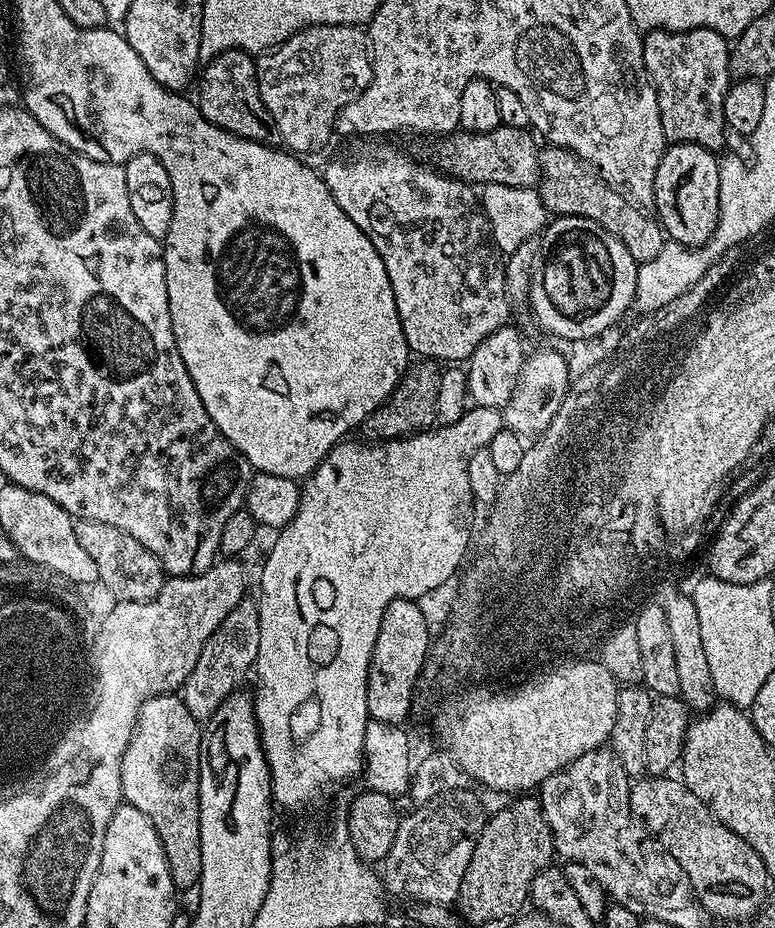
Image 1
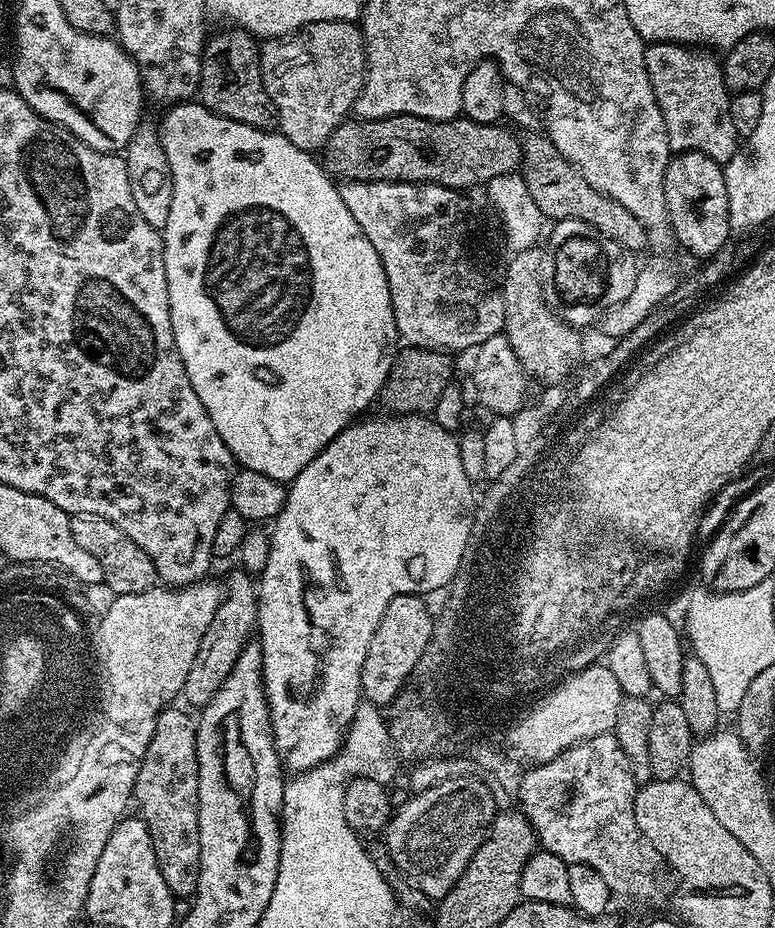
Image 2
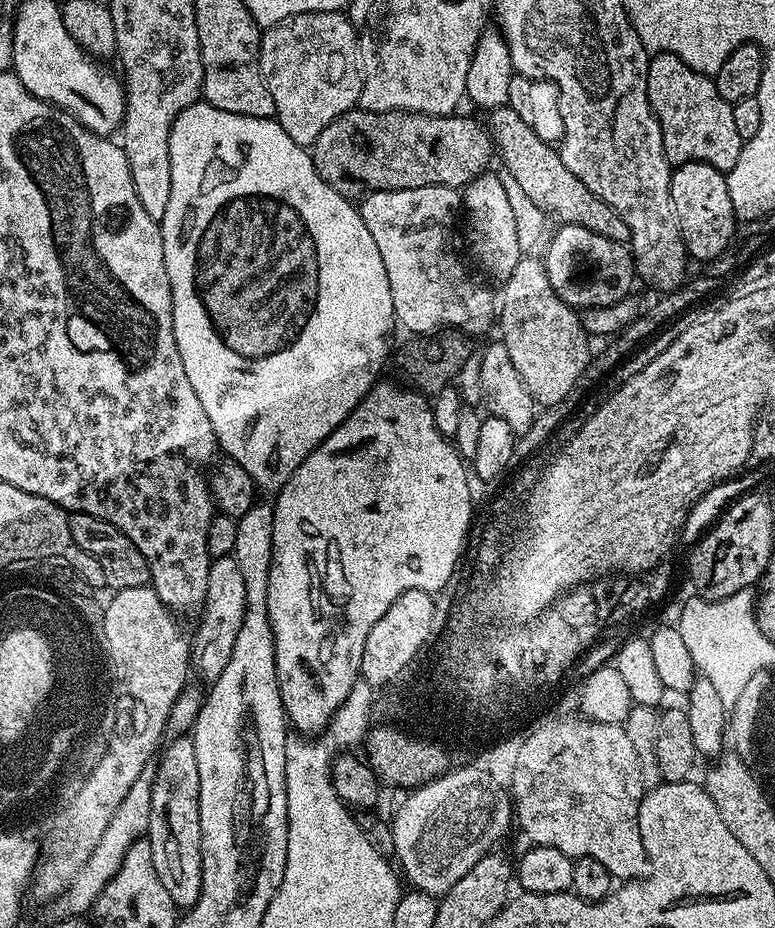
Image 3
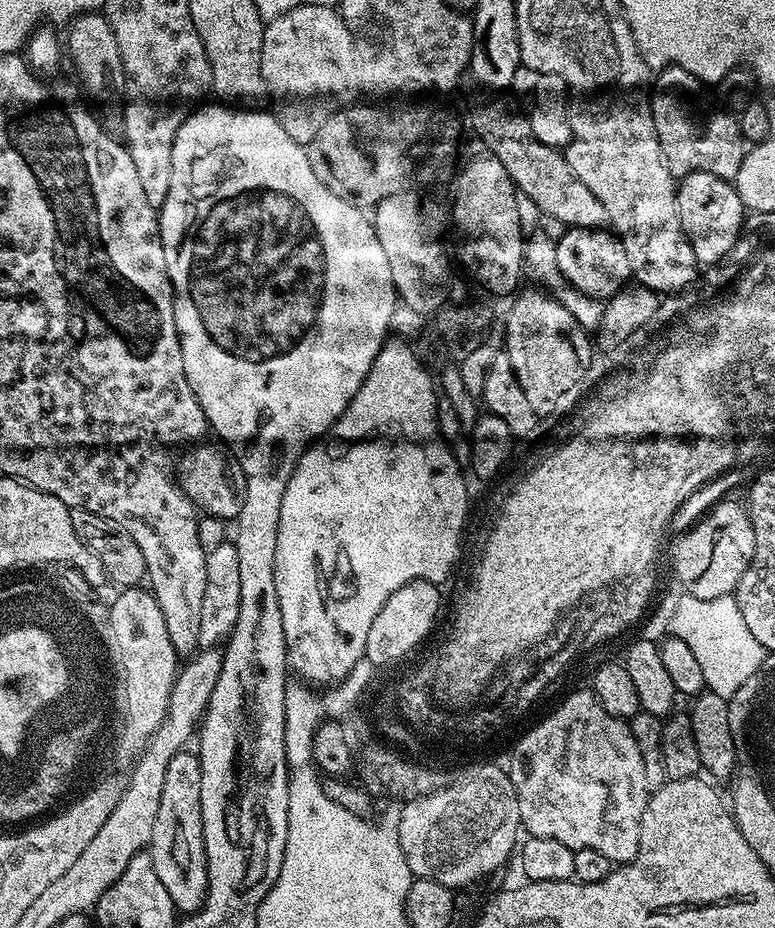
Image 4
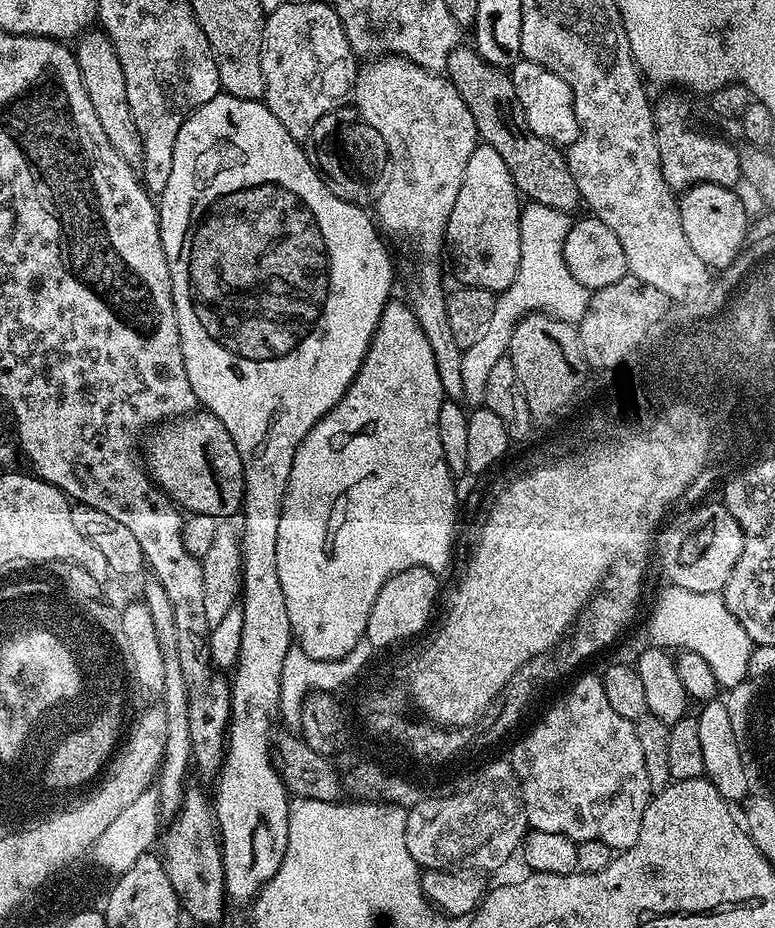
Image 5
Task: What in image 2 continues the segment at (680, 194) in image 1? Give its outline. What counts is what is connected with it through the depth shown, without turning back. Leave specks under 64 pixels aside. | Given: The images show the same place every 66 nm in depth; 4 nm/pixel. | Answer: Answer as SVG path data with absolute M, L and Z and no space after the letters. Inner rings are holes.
M678 152L669 159L664 175L664 197L672 235L677 245L701 258L712 257L730 240L733 231L728 213L726 178L721 164L706 154Z

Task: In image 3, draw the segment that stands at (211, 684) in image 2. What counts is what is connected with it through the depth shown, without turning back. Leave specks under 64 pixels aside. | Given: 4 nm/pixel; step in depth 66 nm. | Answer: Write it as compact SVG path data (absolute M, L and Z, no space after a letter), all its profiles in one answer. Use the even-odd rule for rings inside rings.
M217 556L208 567L206 598L200 614L196 636L194 632L190 640L190 664L195 671L196 668L200 671L205 682L211 682L226 670L226 662L230 662L230 653L234 651L238 629L242 627L242 618L246 614L246 581L242 578L242 570L238 570L235 556Z

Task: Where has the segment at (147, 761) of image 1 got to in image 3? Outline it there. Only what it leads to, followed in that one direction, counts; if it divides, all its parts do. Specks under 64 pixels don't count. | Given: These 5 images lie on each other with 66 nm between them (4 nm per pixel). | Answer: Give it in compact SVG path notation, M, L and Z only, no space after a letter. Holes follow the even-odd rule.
M180 734L170 740L163 745L154 764L146 838L150 842L150 854L158 882L166 886L166 894L170 894L177 909L187 910L198 902L202 890L198 758L194 755L191 735Z

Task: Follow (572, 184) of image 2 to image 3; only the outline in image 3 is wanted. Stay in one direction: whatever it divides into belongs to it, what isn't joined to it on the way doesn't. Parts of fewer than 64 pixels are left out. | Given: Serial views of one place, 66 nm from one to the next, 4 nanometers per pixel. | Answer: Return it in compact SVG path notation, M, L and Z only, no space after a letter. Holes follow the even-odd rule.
M507 106L502 108L491 109L487 113L486 127L489 134L492 135L492 143L495 151L498 153L498 160L502 165L503 171L509 172L511 177L519 183L531 201L535 203L540 210L544 212L546 217L551 218L557 225L569 224L570 226L586 226L586 230L594 230L594 234L602 234L602 238L610 238L614 242L627 245L630 241L630 226L626 226L626 222L620 220L619 214L611 208L606 202L602 202L602 198L598 198L589 188L578 178L574 178L574 174L570 174L570 170L566 170L566 162L562 162L559 151L555 147L552 148L539 135L537 129L531 128L526 122L522 122L522 118L518 118L518 114L513 108Z

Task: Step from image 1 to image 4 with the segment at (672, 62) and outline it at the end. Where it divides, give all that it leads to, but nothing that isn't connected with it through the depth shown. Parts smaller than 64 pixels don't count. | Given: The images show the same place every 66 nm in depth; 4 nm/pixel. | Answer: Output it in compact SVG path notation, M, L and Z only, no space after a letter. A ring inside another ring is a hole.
M670 64L659 69L657 76L660 77L657 80L655 77L654 91L650 96L654 130L658 130L664 161L673 177L683 178L692 172L705 172L729 182L735 181L738 170L742 170L746 151L739 119L731 111L707 108L705 85L694 78L690 70Z

